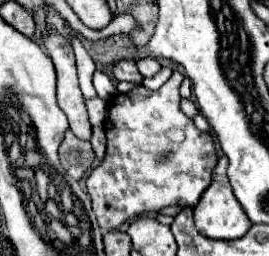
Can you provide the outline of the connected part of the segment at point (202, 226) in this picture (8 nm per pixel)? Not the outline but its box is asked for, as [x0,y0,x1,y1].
[194,156,250,240]

